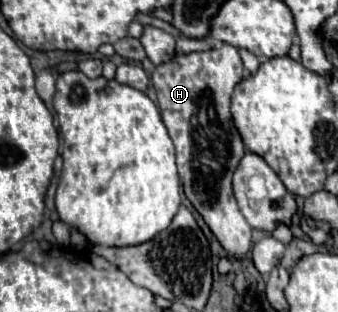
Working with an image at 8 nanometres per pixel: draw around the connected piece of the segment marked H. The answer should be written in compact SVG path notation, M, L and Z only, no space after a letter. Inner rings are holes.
M227 43L209 51L175 55L151 75L163 123L177 149L177 169L183 191L231 257L247 257L253 231L237 207L231 185L231 177L245 155L245 145L233 125L229 99L235 85L245 77L247 71L237 49Z

